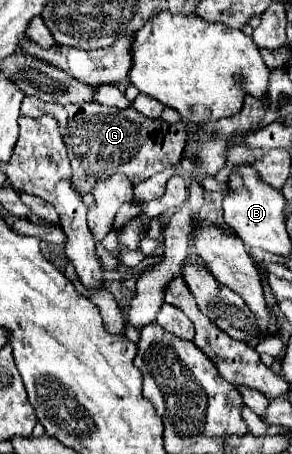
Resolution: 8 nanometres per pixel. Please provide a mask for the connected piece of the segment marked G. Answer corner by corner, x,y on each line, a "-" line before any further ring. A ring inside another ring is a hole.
24,97
20,113
26,117
42,117
48,113
58,119
64,143
68,147
68,157
72,161
72,183
80,195
90,193
98,179
106,179
112,173
124,173
132,185
138,185
168,165
180,163
186,173
200,167
196,161
186,157
180,161
186,145
186,121
166,125
162,119
146,119
132,107
114,111
114,107
100,103
82,103
82,107
78,107
72,103
44,103
34,97

